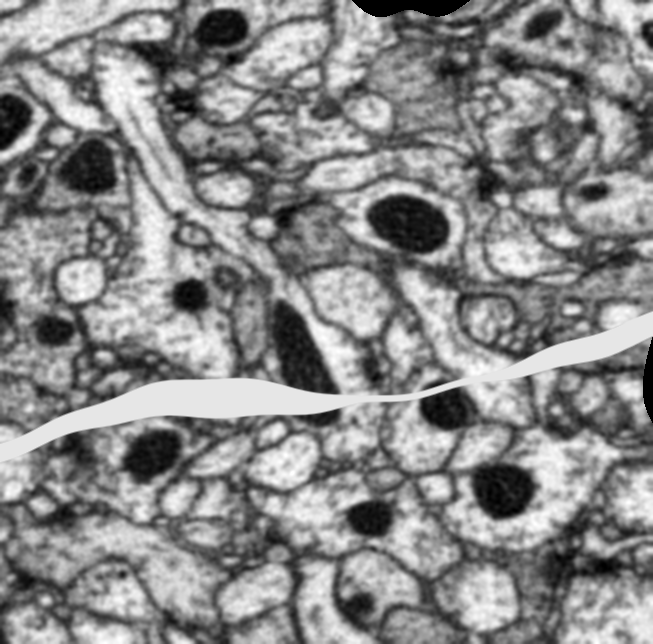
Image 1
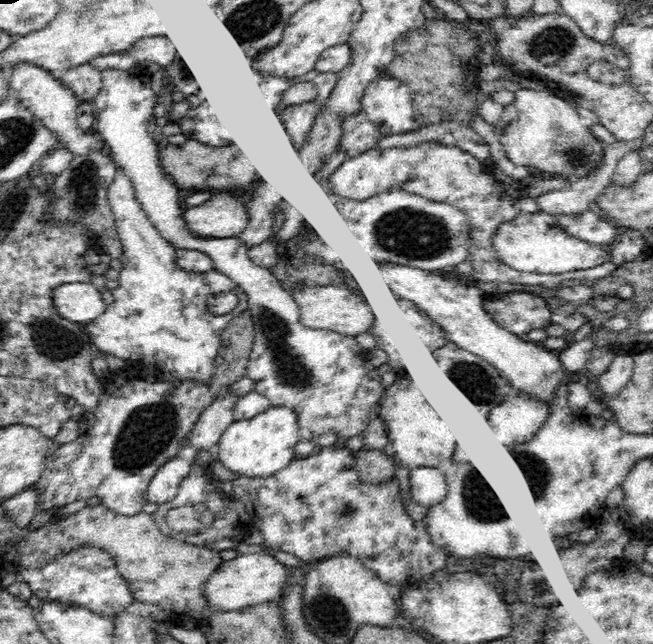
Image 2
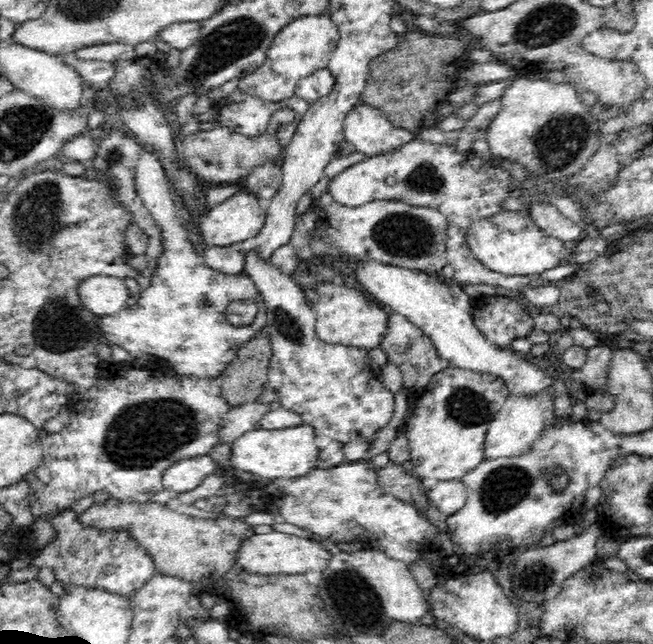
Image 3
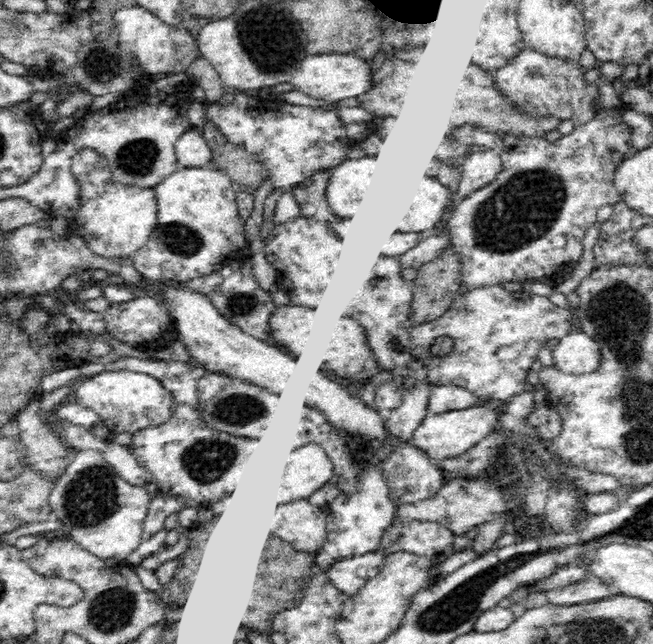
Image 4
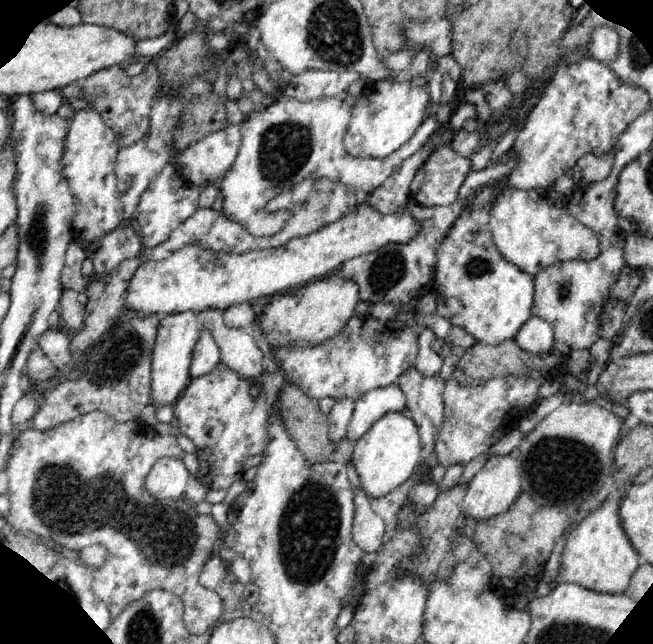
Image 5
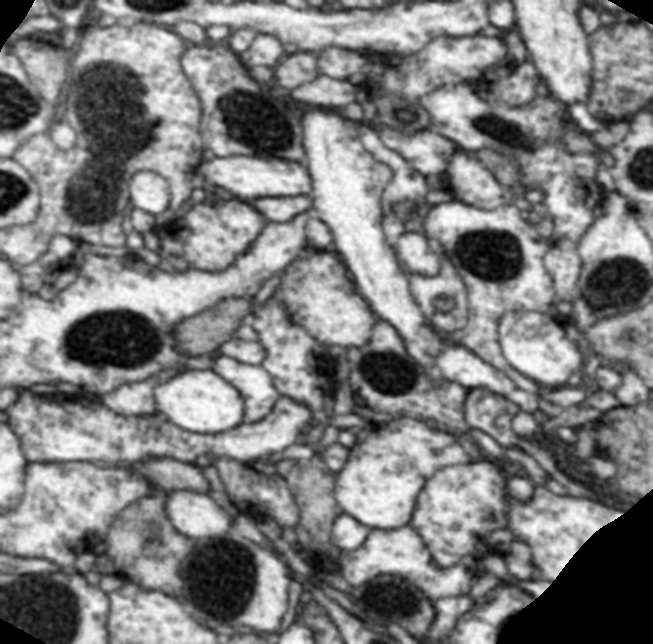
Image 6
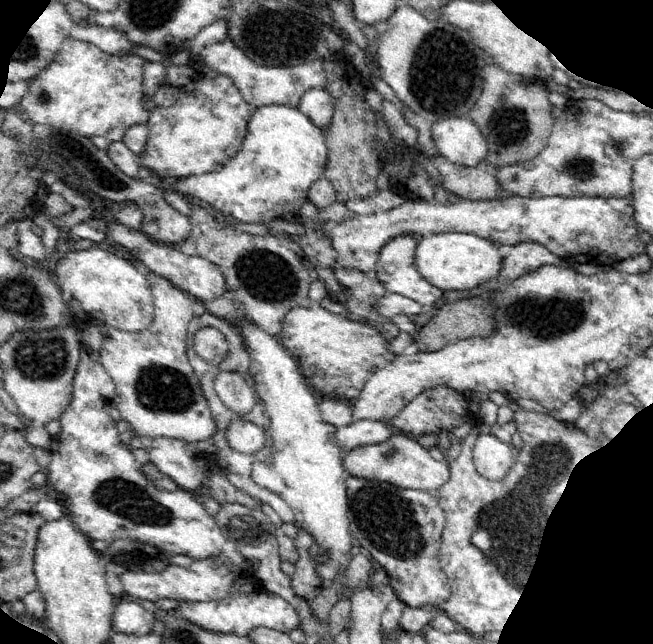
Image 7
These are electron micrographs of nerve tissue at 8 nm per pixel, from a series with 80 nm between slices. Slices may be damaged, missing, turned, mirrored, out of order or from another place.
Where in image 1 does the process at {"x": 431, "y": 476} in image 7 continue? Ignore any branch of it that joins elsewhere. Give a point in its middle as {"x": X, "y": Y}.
{"x": 227, "y": 190}

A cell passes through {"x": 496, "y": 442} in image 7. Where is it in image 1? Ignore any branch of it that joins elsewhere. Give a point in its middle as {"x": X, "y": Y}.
{"x": 78, "y": 282}

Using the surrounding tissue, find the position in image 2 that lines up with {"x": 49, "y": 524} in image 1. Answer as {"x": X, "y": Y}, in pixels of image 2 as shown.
{"x": 37, "y": 518}

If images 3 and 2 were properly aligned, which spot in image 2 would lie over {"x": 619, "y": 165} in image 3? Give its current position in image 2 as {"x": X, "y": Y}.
{"x": 642, "y": 178}

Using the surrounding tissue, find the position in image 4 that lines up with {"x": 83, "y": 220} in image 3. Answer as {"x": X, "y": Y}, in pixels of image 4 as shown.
{"x": 602, "y": 432}

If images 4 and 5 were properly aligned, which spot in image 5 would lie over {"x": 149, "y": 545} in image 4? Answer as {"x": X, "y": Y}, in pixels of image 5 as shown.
{"x": 252, "y": 52}

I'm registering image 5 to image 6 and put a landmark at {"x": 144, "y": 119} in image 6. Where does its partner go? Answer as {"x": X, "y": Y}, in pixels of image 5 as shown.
{"x": 98, "y": 470}

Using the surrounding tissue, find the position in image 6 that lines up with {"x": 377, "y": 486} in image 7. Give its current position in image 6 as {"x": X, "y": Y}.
{"x": 269, "y": 156}

